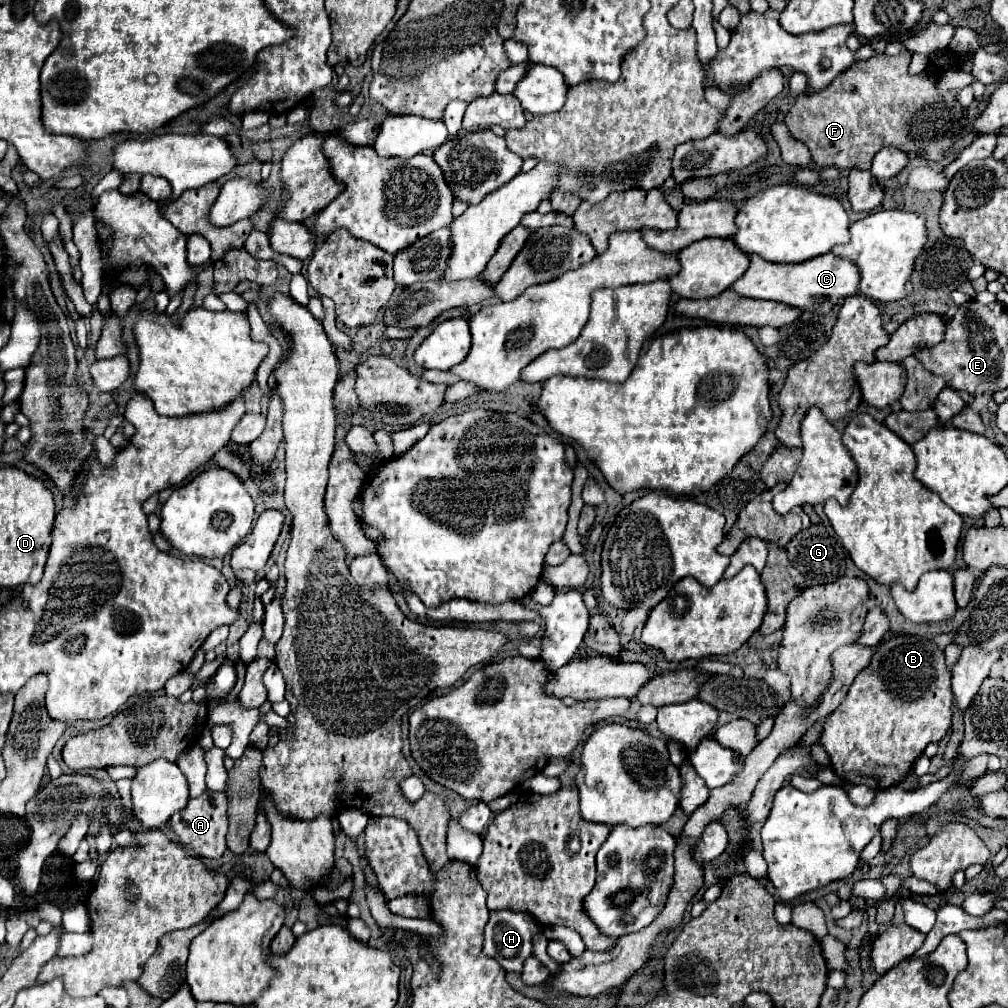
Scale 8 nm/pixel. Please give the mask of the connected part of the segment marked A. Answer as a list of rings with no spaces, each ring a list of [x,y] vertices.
[[[208,790],[206,794],[192,798],[188,806],[174,814],[168,822],[170,830],[178,834],[180,844],[190,848],[200,858],[220,858],[226,850],[226,832],[228,832],[228,814],[226,814],[226,796],[220,792]]]

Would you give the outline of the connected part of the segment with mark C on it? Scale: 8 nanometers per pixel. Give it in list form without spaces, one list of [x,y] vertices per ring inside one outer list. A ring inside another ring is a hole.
[[[832,252],[816,256],[802,264],[774,264],[774,262],[762,260],[760,256],[754,254],[750,258],[750,268],[738,282],[734,282],[732,290],[746,298],[754,298],[754,294],[756,294],[756,298],[784,302],[784,304],[800,308],[804,312],[828,312],[834,308],[834,304],[840,298],[858,294],[858,284],[860,284],[858,266],[846,258],[834,256]]]

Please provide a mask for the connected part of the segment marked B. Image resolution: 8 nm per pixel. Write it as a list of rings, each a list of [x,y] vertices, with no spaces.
[[[894,636],[876,646],[870,664],[856,676],[842,704],[826,718],[820,734],[820,744],[830,756],[834,772],[850,782],[864,784],[872,790],[886,790],[898,786],[914,766],[914,760],[924,754],[930,742],[940,742],[952,726],[954,694],[950,688],[950,670],[946,666],[944,650],[932,640],[918,636]]]

